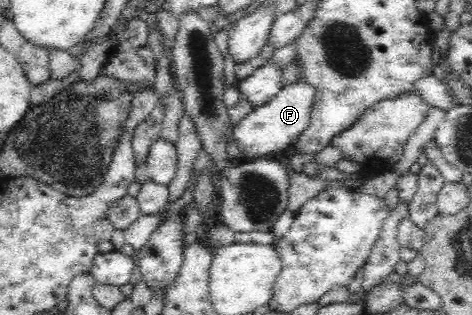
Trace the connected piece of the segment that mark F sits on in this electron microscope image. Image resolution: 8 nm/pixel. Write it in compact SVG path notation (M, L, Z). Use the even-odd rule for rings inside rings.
M302 78L297 82L287 84L275 98L267 104L261 105L255 112L251 112L238 125L238 128L233 130L235 140L243 147L243 155L260 158L278 156L279 152L283 151L311 126L318 96L319 92L314 83L307 78Z

